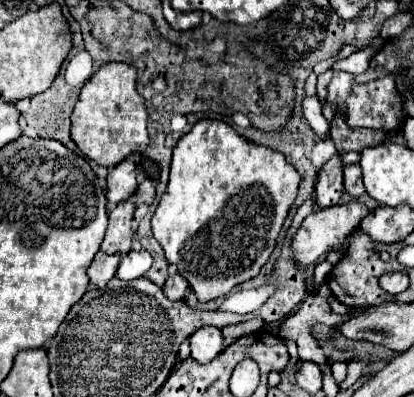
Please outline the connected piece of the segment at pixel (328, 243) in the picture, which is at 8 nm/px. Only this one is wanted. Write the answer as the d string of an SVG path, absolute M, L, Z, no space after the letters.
M349 201L343 205L333 205L327 209L321 209L313 215L309 215L303 225L299 227L295 241L293 241L293 253L295 253L295 261L301 265L311 265L315 263L321 255L327 255L331 251L341 251L343 249L343 241L359 227L361 219L365 219L369 215L369 207L361 201Z

